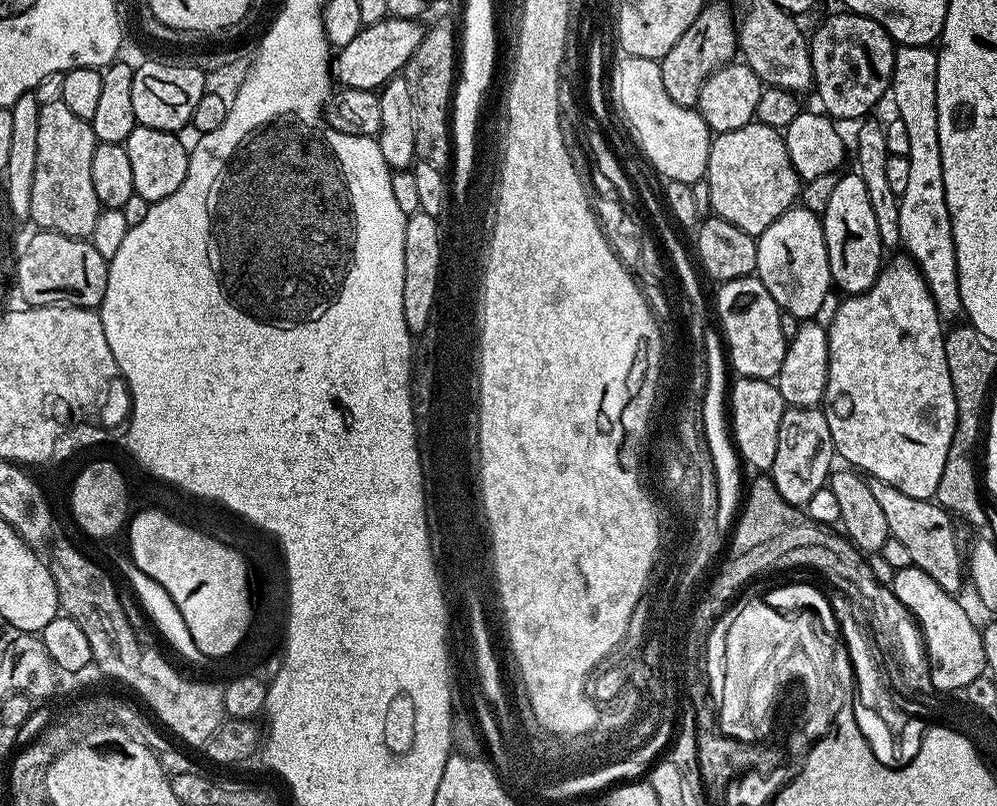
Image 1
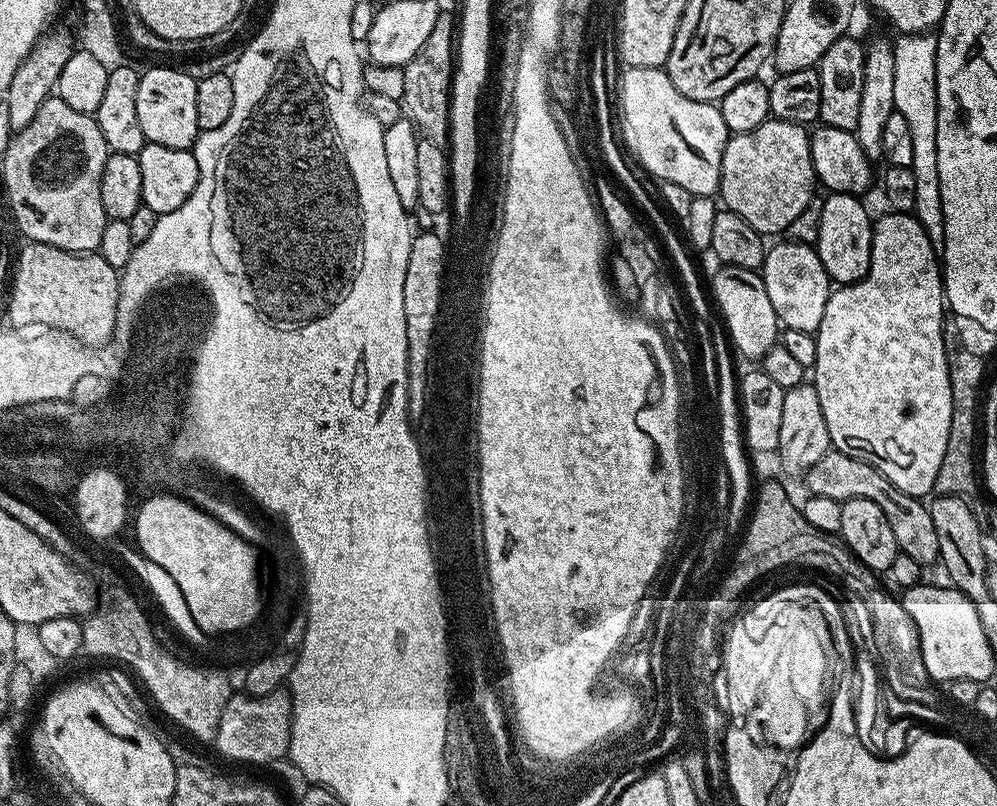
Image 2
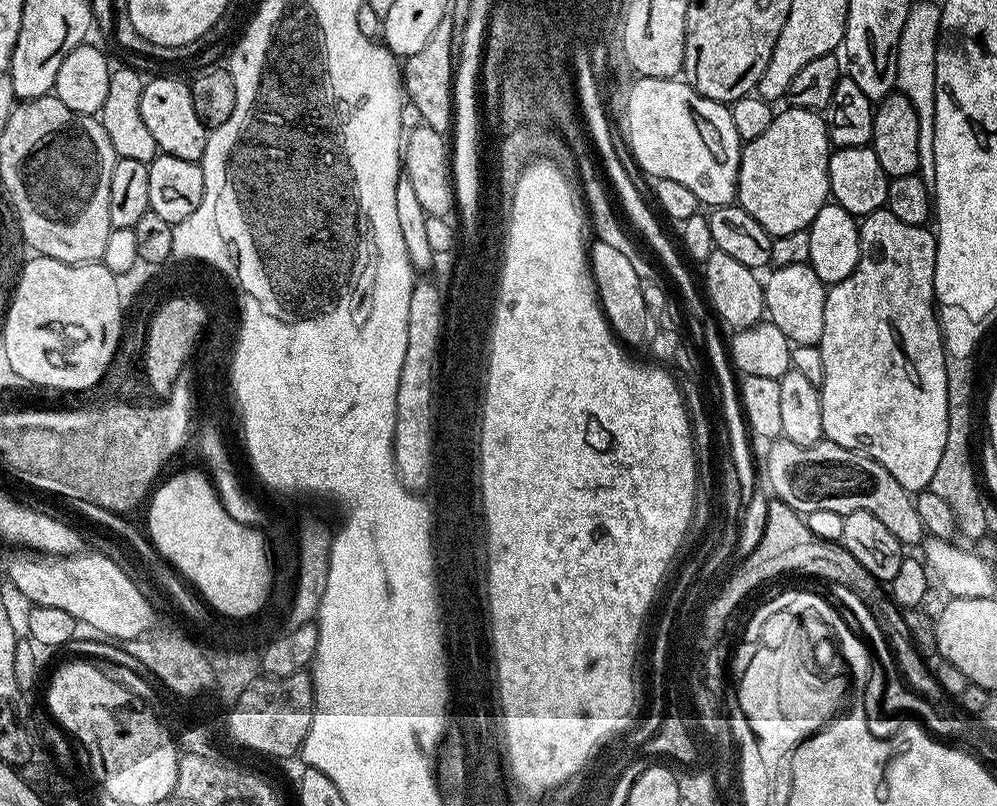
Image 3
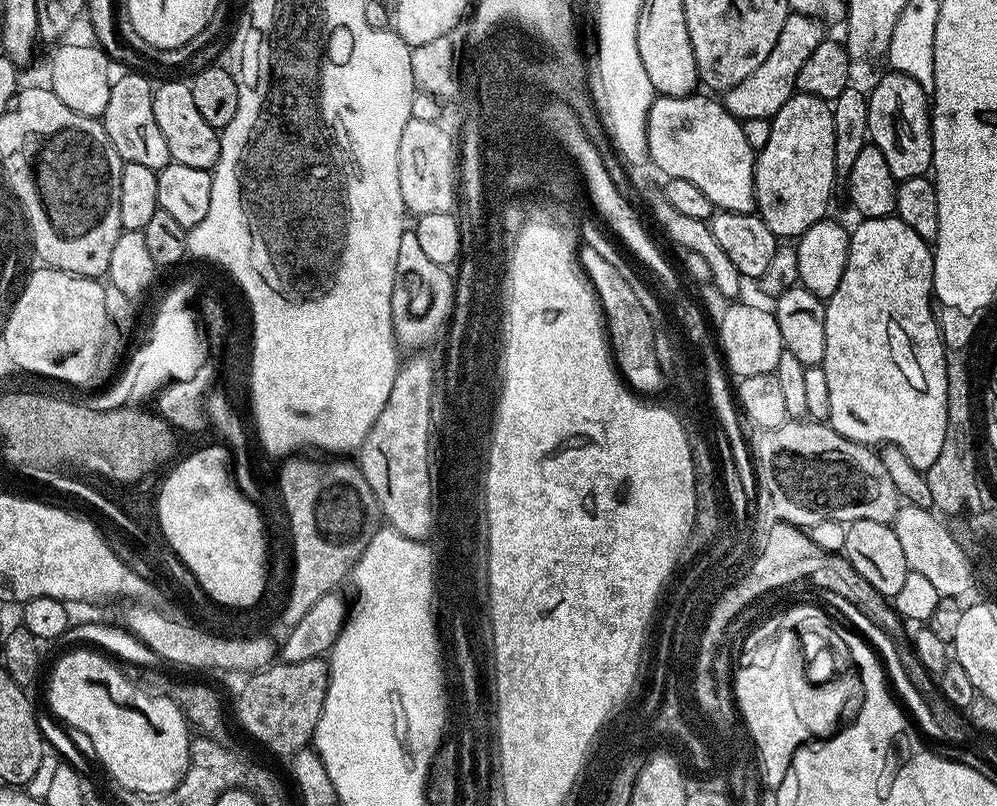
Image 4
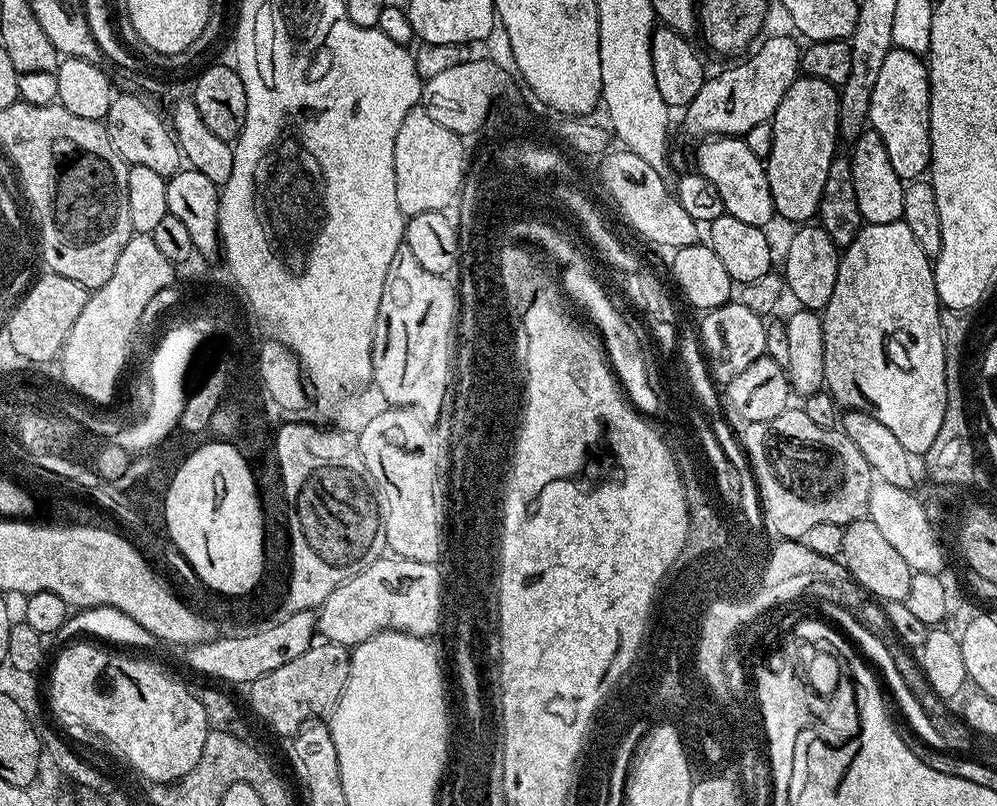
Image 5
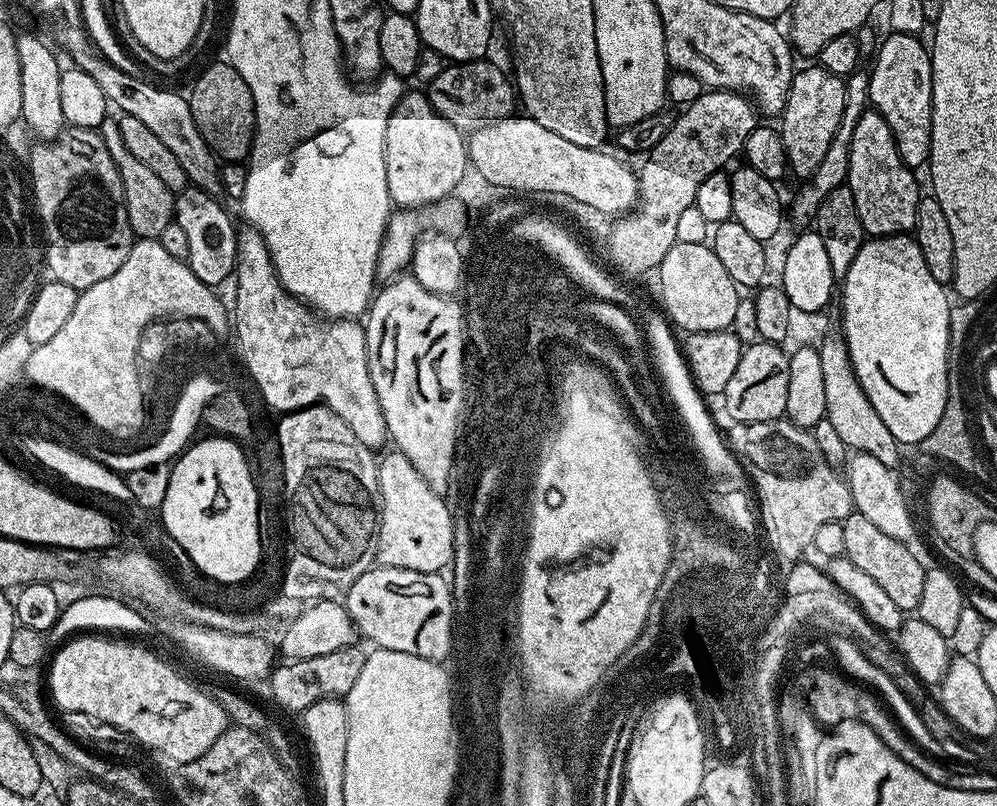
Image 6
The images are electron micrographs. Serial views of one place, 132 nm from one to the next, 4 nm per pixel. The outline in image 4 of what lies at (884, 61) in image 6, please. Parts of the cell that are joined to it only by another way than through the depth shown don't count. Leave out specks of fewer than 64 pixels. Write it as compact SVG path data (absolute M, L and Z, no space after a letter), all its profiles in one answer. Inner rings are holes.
M885 71L885 76L873 86L868 97L868 135L871 143L882 150L882 158L886 158L886 166L890 166L890 174L897 180L928 176L932 166L932 130L930 127L930 96L929 93L901 72Z

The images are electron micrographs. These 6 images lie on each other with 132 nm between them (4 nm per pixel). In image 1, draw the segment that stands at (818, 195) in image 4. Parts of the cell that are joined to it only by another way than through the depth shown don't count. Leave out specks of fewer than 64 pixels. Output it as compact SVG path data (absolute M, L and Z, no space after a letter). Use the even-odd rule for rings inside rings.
M759 122L713 135L706 177L710 186L711 211L726 222L738 226L738 230L757 238L763 237L766 229L797 203L802 189L800 175L790 162L790 154L786 150L783 135L777 129Z

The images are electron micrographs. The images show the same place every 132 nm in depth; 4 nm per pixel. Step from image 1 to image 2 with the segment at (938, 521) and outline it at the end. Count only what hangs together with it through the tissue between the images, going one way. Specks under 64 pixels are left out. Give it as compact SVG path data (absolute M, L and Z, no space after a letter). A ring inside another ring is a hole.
M829 450L825 456L810 470L804 473L803 483L808 483L807 491L814 496L834 498L841 502L854 498L866 498L878 502L882 506L882 514L886 514L886 522L890 522L890 530L894 530L897 549L903 555L914 558L921 566L936 564L940 558L938 550L938 533L934 530L934 521L928 513L928 504L923 499L898 490L874 466L862 462L858 458L850 458L846 454Z

